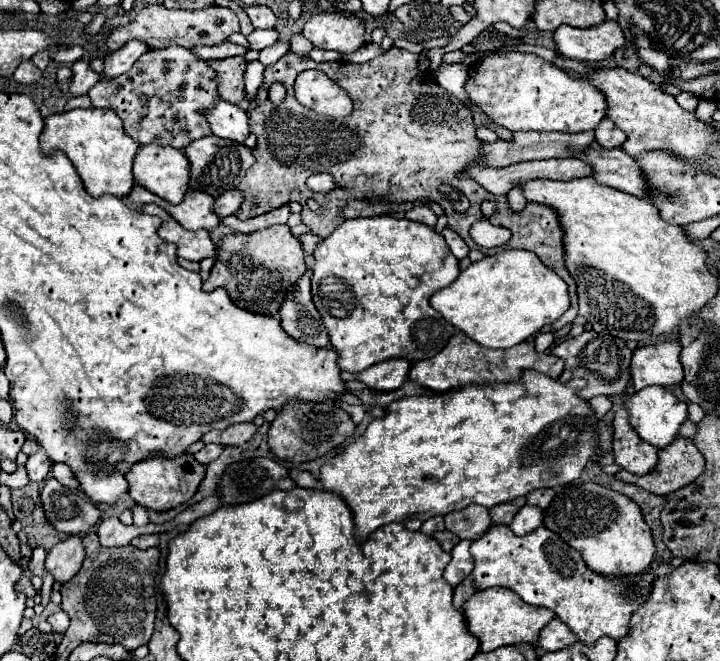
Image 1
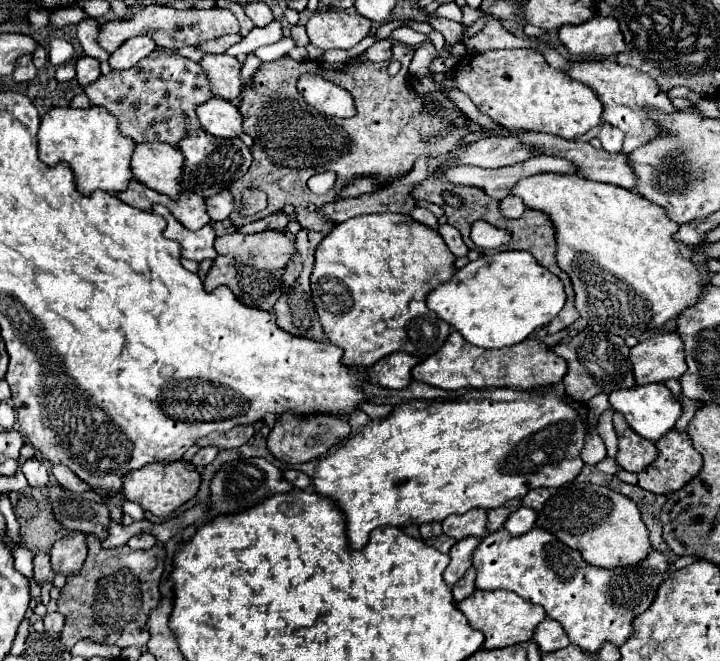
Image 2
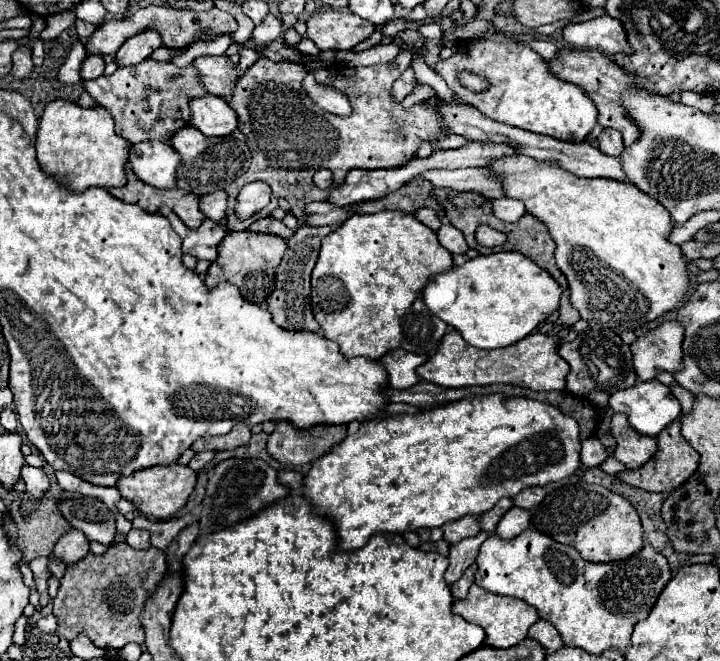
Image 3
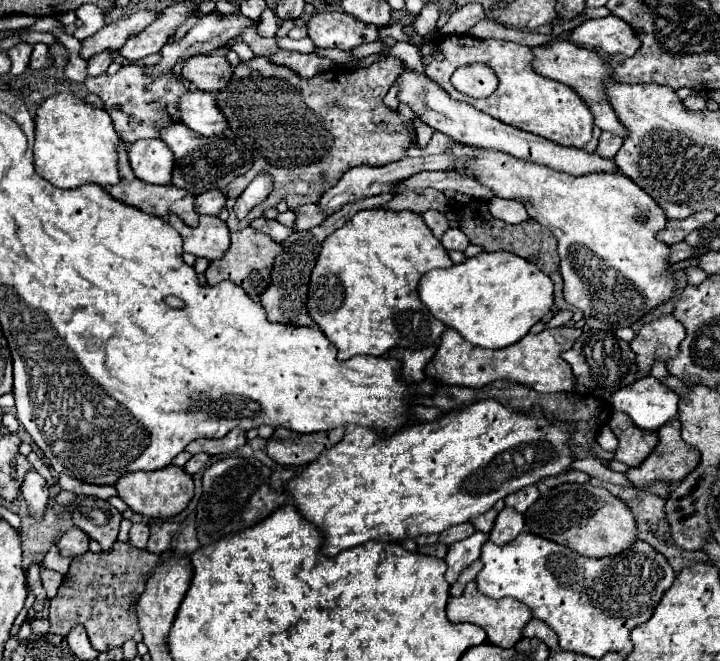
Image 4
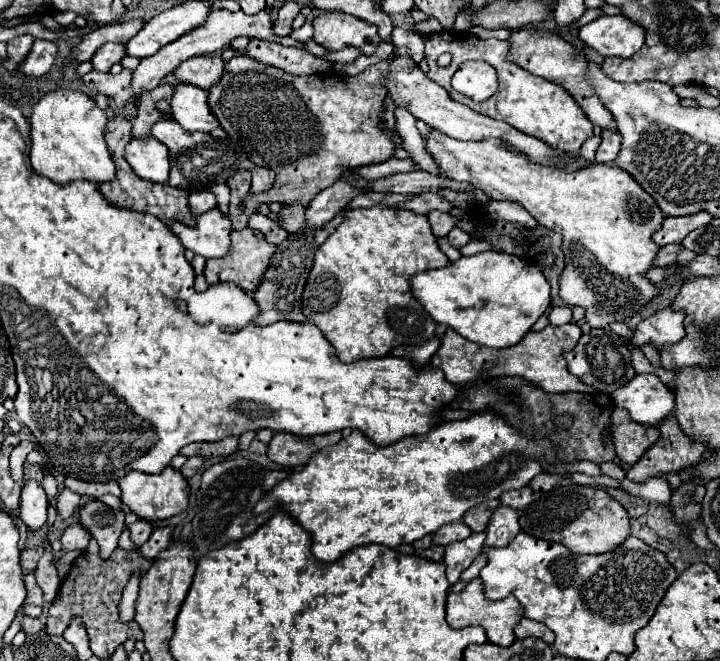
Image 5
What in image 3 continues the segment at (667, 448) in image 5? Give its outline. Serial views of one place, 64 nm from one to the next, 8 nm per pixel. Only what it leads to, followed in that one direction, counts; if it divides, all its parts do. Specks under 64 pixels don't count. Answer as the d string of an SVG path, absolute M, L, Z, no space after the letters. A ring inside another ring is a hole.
M674 420L668 428L664 428L664 432L660 432L658 436L658 452L654 454L652 460L648 460L648 464L644 464L638 470L624 470L618 474L618 478L630 486L648 490L648 492L672 492L676 488L680 488L698 468L700 464L700 456L698 452L684 440L682 432L680 432L680 422Z

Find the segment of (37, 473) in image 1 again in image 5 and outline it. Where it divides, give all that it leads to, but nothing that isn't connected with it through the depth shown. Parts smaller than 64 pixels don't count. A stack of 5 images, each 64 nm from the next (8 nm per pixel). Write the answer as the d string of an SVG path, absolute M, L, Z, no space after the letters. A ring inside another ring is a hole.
M26 480L22 488L22 500L20 500L20 518L30 528L42 528L46 524L46 508L48 498L38 480Z

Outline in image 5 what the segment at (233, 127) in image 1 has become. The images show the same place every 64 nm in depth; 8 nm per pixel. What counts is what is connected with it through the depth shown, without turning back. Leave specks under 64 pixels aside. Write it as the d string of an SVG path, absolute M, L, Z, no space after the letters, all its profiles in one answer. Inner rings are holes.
M178 84L170 106L174 120L188 132L212 132L220 126L208 108L208 92L192 84Z

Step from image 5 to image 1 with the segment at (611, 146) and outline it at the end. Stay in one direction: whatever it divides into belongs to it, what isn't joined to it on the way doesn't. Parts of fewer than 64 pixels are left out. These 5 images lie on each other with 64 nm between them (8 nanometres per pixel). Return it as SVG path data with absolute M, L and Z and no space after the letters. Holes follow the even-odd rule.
M604 116L600 120L600 124L596 126L596 142L604 148L620 148L626 140L624 132L620 128L616 128L616 124L612 124L612 120L608 120L608 116Z

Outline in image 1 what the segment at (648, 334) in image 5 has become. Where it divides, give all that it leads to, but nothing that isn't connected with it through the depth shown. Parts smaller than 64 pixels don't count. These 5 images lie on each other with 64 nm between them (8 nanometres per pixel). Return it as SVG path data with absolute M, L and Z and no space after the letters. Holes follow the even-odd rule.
M662 342L634 350L630 370L634 392L646 386L672 388L680 384L684 378L684 370L680 364L680 344Z

